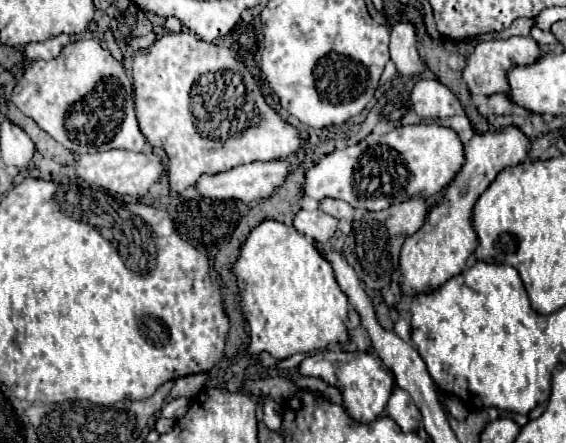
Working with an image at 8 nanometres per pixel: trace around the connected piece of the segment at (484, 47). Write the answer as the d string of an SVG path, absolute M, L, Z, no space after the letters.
M510 37L510 39L494 39L494 41L484 41L476 45L476 51L468 57L466 67L464 67L464 81L468 83L468 89L478 111L487 117L491 114L491 109L486 105L486 99L492 93L506 93L508 91L508 81L506 81L506 71L514 65L530 65L540 57L538 43L532 37Z

